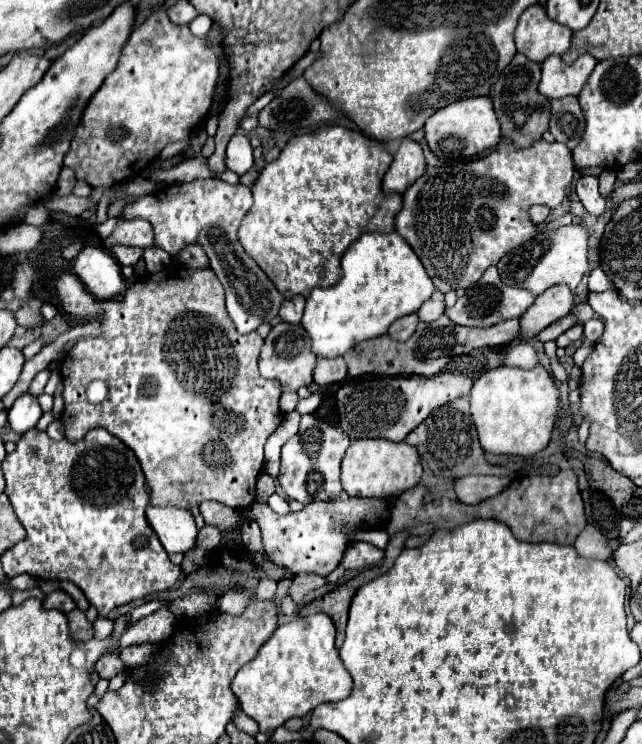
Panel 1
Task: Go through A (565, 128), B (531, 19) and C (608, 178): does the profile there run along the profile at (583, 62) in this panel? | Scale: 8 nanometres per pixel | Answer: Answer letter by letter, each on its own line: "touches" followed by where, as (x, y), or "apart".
A: touches (564, 97)
B: touches (549, 56)
C: apart

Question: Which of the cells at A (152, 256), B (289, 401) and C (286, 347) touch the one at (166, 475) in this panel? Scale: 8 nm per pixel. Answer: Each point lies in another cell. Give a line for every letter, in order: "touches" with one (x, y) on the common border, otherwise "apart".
A: touches (161, 270)
B: touches (279, 404)
C: touches (262, 375)

